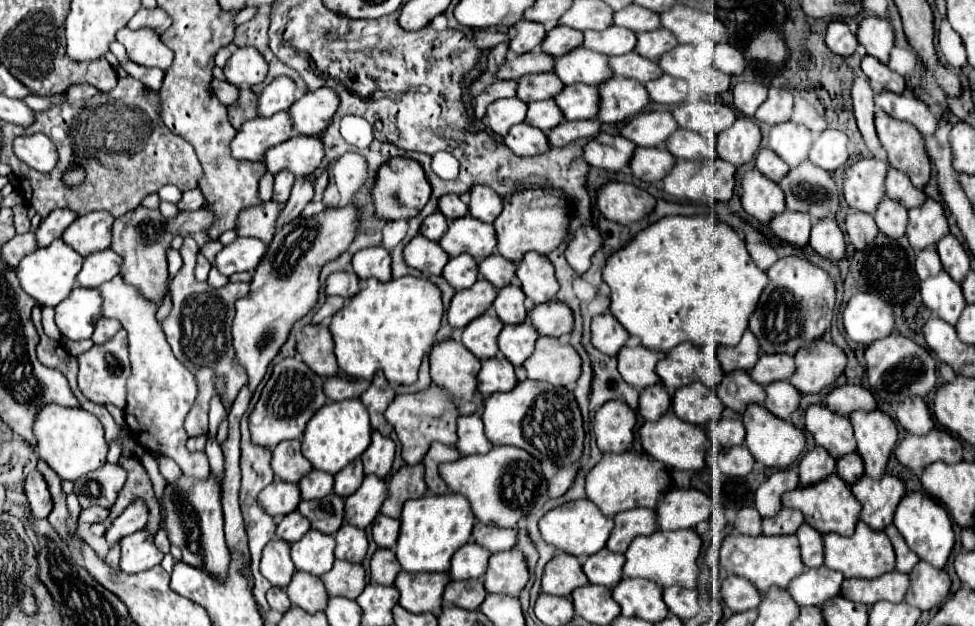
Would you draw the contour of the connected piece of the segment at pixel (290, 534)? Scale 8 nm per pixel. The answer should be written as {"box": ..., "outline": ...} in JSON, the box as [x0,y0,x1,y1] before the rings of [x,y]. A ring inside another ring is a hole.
{"box":[276,510,310,544],"outline":[[[296,510],[296,512],[286,514],[286,516],[280,520],[280,524],[278,524],[278,528],[276,528],[276,534],[278,534],[282,540],[286,540],[286,542],[292,544],[292,542],[300,540],[308,530],[310,530],[310,522]]]}

